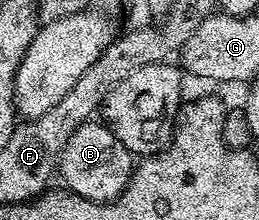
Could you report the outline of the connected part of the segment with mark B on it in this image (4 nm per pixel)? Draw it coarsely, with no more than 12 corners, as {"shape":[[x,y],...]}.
{"shape":[[100,121],[83,123],[58,160],[63,186],[113,203],[132,152]]}

